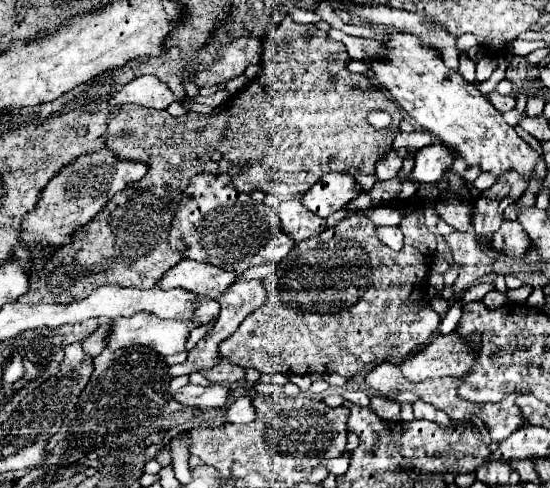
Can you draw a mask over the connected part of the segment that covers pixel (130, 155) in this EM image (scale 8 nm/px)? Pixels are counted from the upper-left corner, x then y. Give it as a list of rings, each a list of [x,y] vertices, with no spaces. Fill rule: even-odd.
[[[309,30],[309,36],[311,38],[305,38],[305,42],[297,42],[295,36],[291,42],[281,42],[279,40],[279,50],[277,54],[269,60],[269,62],[263,62],[263,76],[255,78],[253,82],[249,82],[245,86],[245,90],[241,90],[239,94],[233,94],[231,100],[227,100],[225,104],[219,106],[219,112],[215,114],[197,114],[197,112],[187,112],[179,118],[173,118],[169,116],[165,110],[151,110],[151,108],[143,108],[143,106],[133,106],[133,104],[127,104],[127,106],[121,106],[119,114],[115,118],[111,118],[109,126],[107,126],[107,140],[105,140],[105,148],[111,150],[115,154],[115,158],[119,160],[129,160],[129,162],[143,162],[149,166],[145,178],[141,178],[139,182],[133,182],[131,186],[127,186],[125,190],[121,190],[119,194],[115,194],[111,198],[111,202],[107,202],[107,206],[91,220],[87,222],[87,226],[83,226],[83,230],[77,230],[75,236],[71,236],[71,244],[65,244],[65,246],[59,246],[59,248],[43,248],[43,246],[37,246],[37,252],[35,252],[35,266],[31,270],[31,276],[29,276],[29,292],[23,294],[19,298],[19,302],[43,302],[43,304],[71,304],[75,300],[81,300],[85,296],[89,296],[93,290],[97,290],[99,286],[103,284],[117,284],[117,286],[135,286],[135,288],[153,288],[157,286],[159,278],[163,278],[163,274],[167,270],[171,270],[171,266],[175,266],[177,262],[181,262],[185,256],[179,252],[179,250],[171,250],[169,246],[169,230],[171,230],[171,222],[177,214],[177,208],[179,208],[179,198],[183,196],[183,190],[189,186],[189,180],[195,176],[195,174],[201,174],[203,170],[207,174],[231,174],[231,180],[233,180],[233,186],[243,192],[243,194],[251,194],[255,190],[261,190],[265,194],[281,194],[281,196],[293,196],[293,194],[305,194],[323,174],[327,172],[341,172],[341,174],[349,174],[349,176],[357,176],[357,174],[373,174],[373,166],[375,162],[387,152],[391,150],[391,144],[393,144],[393,138],[397,136],[399,132],[399,124],[403,120],[401,116],[401,110],[399,106],[381,90],[377,88],[369,78],[361,76],[361,74],[351,74],[347,70],[347,62],[349,62],[349,54],[343,50],[343,44],[341,42],[335,42],[331,38],[325,36],[325,32],[319,32],[319,30]],[[371,110],[383,110],[383,112],[389,112],[393,116],[393,126],[387,128],[387,130],[375,130],[371,128],[367,122],[365,122],[365,116],[367,112]],[[217,146],[217,150],[223,154],[223,162],[211,162],[207,160],[207,152],[213,150]],[[43,252],[53,252],[51,256],[43,258]]]

